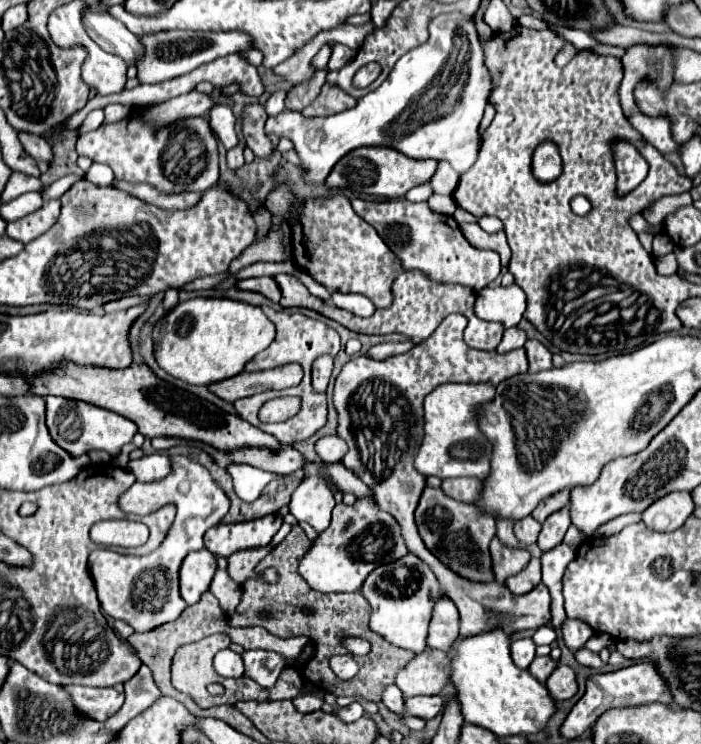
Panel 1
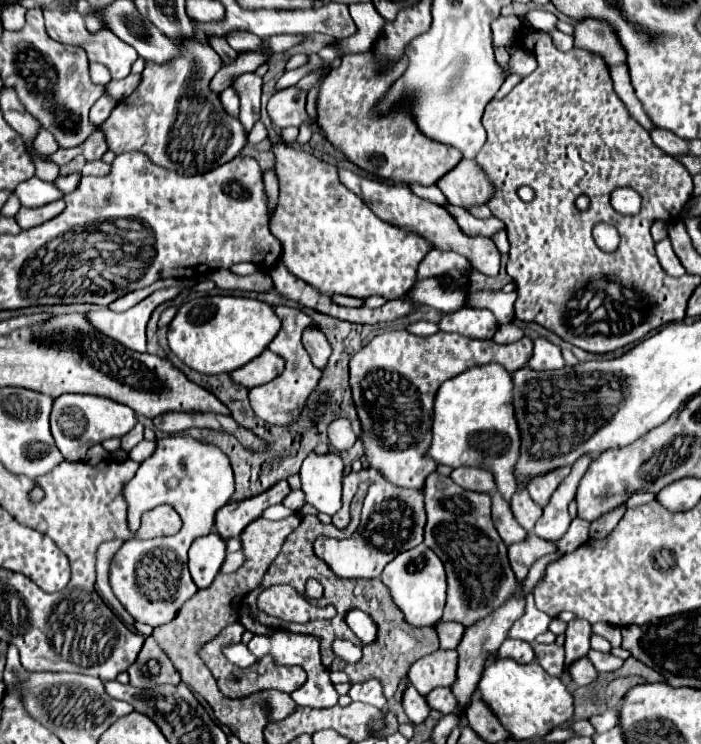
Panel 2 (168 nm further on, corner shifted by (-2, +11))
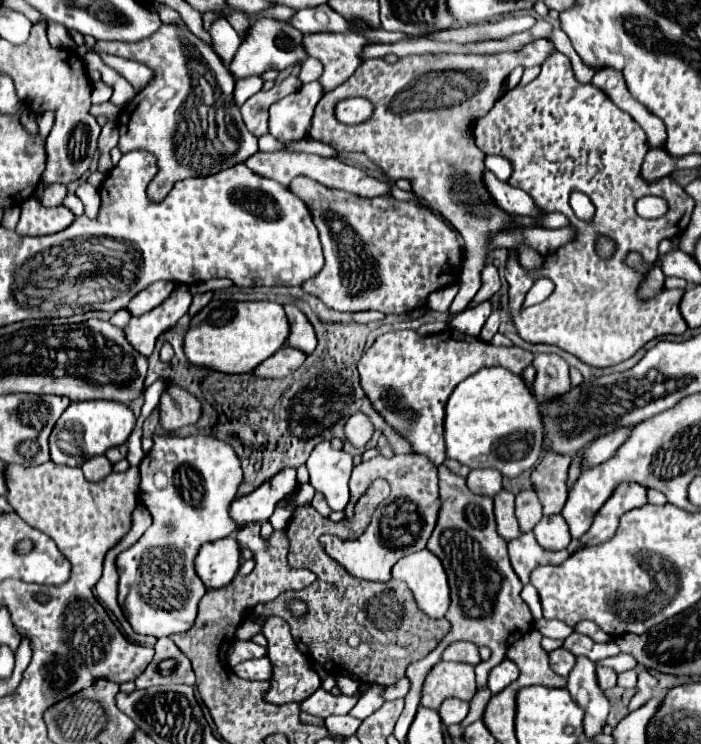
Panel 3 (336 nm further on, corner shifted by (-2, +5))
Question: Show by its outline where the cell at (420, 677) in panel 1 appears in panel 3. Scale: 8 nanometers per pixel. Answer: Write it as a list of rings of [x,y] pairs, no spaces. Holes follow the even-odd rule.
[[[441,660],[423,682],[421,704],[437,710],[445,698],[471,700],[475,692],[475,666]]]

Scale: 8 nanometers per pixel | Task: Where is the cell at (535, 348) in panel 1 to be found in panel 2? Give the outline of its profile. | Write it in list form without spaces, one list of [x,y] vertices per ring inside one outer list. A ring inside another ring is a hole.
[[[545,338],[535,340],[535,352],[527,364],[533,370],[561,370],[565,368],[565,360],[561,356],[561,348],[551,344]]]

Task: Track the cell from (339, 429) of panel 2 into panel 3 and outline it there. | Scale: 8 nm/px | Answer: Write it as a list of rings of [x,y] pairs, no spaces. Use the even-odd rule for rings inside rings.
[[[353,414],[345,424],[345,442],[355,448],[363,448],[373,434],[373,426],[365,414]]]

